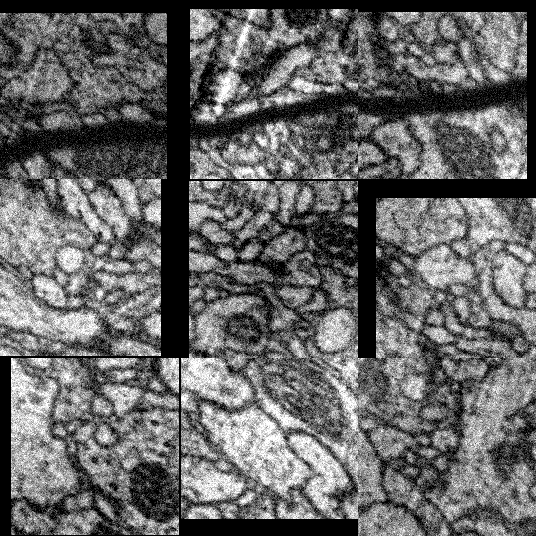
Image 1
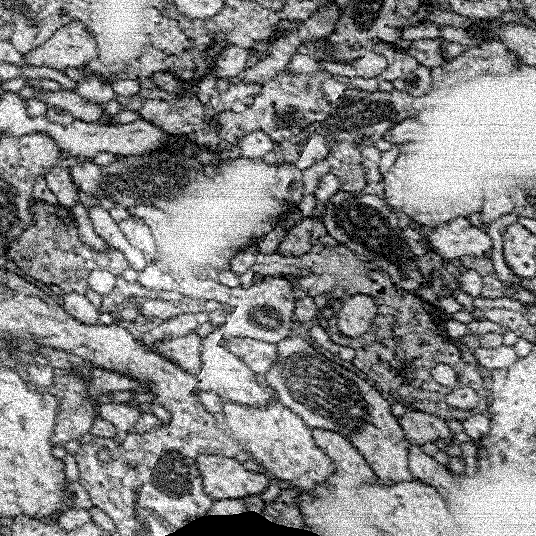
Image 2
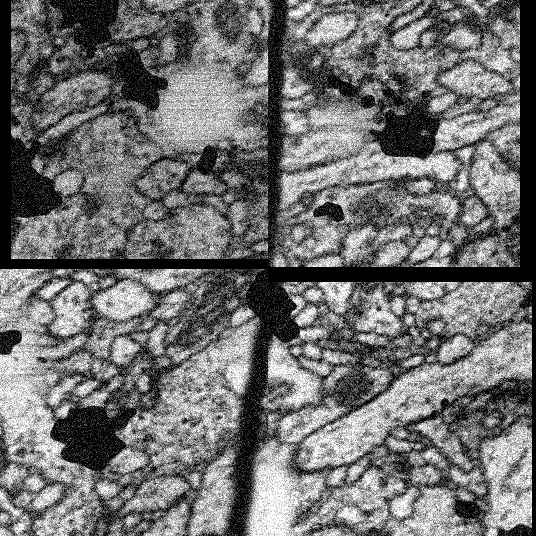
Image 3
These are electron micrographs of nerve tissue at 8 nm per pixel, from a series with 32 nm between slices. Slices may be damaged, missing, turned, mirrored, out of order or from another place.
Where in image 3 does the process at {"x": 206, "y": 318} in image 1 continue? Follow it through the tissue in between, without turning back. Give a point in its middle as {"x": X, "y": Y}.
{"x": 277, "y": 385}

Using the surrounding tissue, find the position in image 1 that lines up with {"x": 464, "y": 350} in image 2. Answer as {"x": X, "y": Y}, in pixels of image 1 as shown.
{"x": 435, "y": 363}

